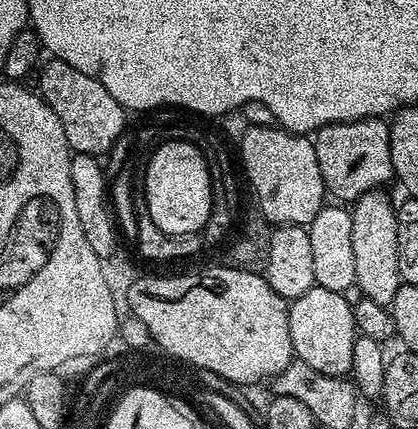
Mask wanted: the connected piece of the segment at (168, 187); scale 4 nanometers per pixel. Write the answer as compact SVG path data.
M180 139L159 142L145 160L145 192L151 220L175 234L191 231L199 234L206 223L207 212L213 205L213 185L210 164L201 148Z

